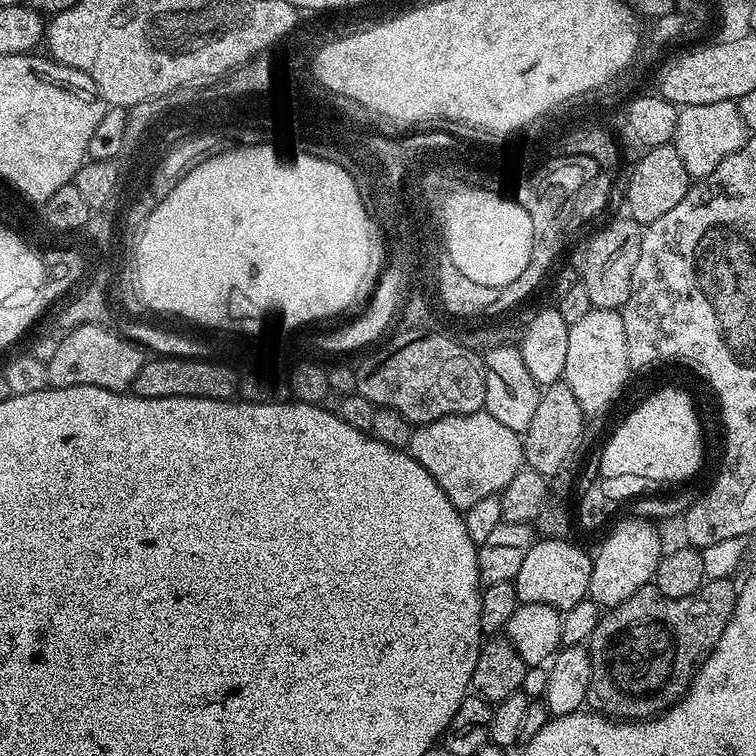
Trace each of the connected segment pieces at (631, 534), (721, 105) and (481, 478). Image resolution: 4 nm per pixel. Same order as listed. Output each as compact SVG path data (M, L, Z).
M631 518L624 520L604 541L600 549L594 552L592 561L592 581L588 587L588 596L605 609L626 602L634 594L653 583L656 567L662 555L660 532L651 519Z
M737 101L686 104L677 111L671 147L676 149L689 178L703 178L709 176L725 157L738 151L748 141L749 135Z
M483 410L461 416L443 416L429 424L421 424L413 431L406 448L410 455L432 475L434 482L438 482L446 498L450 498L450 502L461 510L472 508L474 502L482 502L482 498L503 492L510 478L514 478L514 474L518 474L521 468L525 467L521 433L510 430L510 426L502 426L498 418Z

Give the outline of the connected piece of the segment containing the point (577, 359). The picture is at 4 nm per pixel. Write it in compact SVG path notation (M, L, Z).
M593 308L568 329L566 342L566 370L563 383L574 390L574 398L585 414L604 412L620 396L628 380L630 365L626 354L626 330L615 308Z

